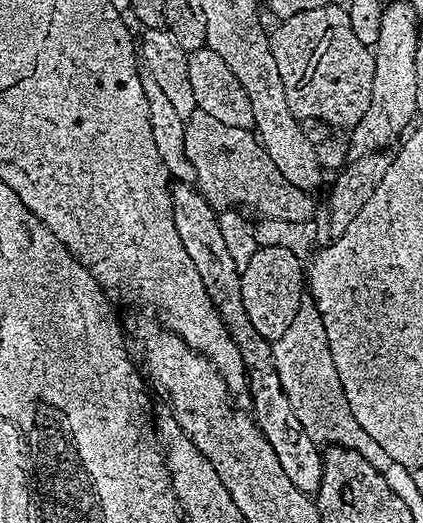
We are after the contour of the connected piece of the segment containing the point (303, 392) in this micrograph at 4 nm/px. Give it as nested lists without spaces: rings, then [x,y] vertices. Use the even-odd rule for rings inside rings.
[[[304,300],[293,323],[289,323],[289,331],[272,344],[272,357],[294,415],[316,443],[323,447],[340,445],[357,451],[382,473],[392,468],[389,455],[385,455],[385,450],[361,428],[357,419],[353,419],[353,411],[349,411],[349,399],[345,399],[341,379],[337,379],[337,367],[333,367],[333,355],[329,355],[329,335],[325,335],[325,323],[321,323],[314,301]]]

